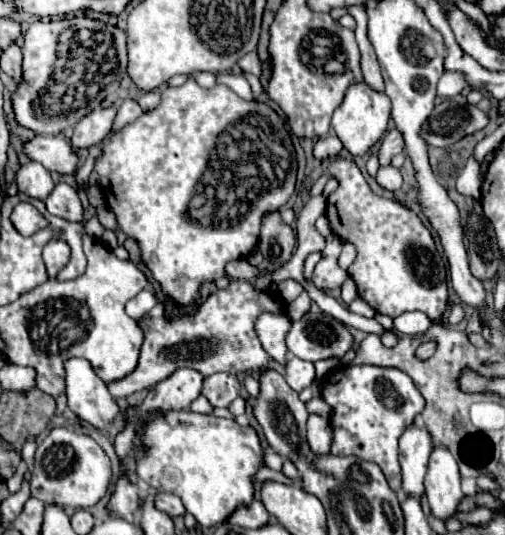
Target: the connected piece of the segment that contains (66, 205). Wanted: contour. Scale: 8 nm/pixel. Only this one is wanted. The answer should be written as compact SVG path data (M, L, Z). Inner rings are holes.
M63 182L53 188L49 198L45 198L45 206L53 216L59 216L71 222L81 222L83 218L83 206L77 196L77 190Z

